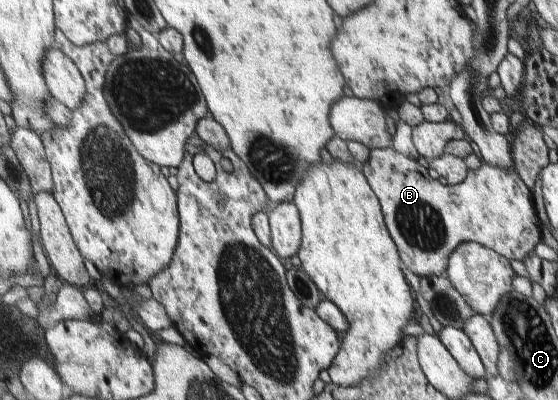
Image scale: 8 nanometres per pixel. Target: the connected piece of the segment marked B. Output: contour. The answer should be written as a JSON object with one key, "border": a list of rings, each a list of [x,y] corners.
{"border":[[[392,146],[372,148],[362,170],[381,201],[403,263],[419,277],[446,276],[448,261],[462,243],[478,242],[522,262],[541,241],[532,190],[515,169],[506,171],[482,162],[479,169],[468,169],[466,181],[444,185],[428,176],[422,160],[410,159]]]}

